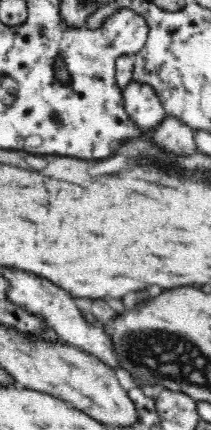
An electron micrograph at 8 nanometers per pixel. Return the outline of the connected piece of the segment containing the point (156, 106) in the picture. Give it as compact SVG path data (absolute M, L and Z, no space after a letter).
M133 79L122 88L122 98L126 112L143 133L151 133L165 119L165 108L149 84Z

